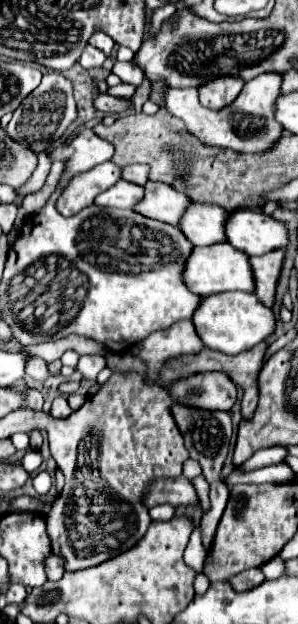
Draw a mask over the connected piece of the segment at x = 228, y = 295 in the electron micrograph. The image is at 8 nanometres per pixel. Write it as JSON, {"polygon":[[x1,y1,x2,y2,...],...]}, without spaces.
{"polygon":[[219,292,215,296,203,296,199,308,195,308,193,324,197,336,203,338,205,348,237,354,263,342,275,330,275,314,271,308,261,304,255,294,249,292]]}

